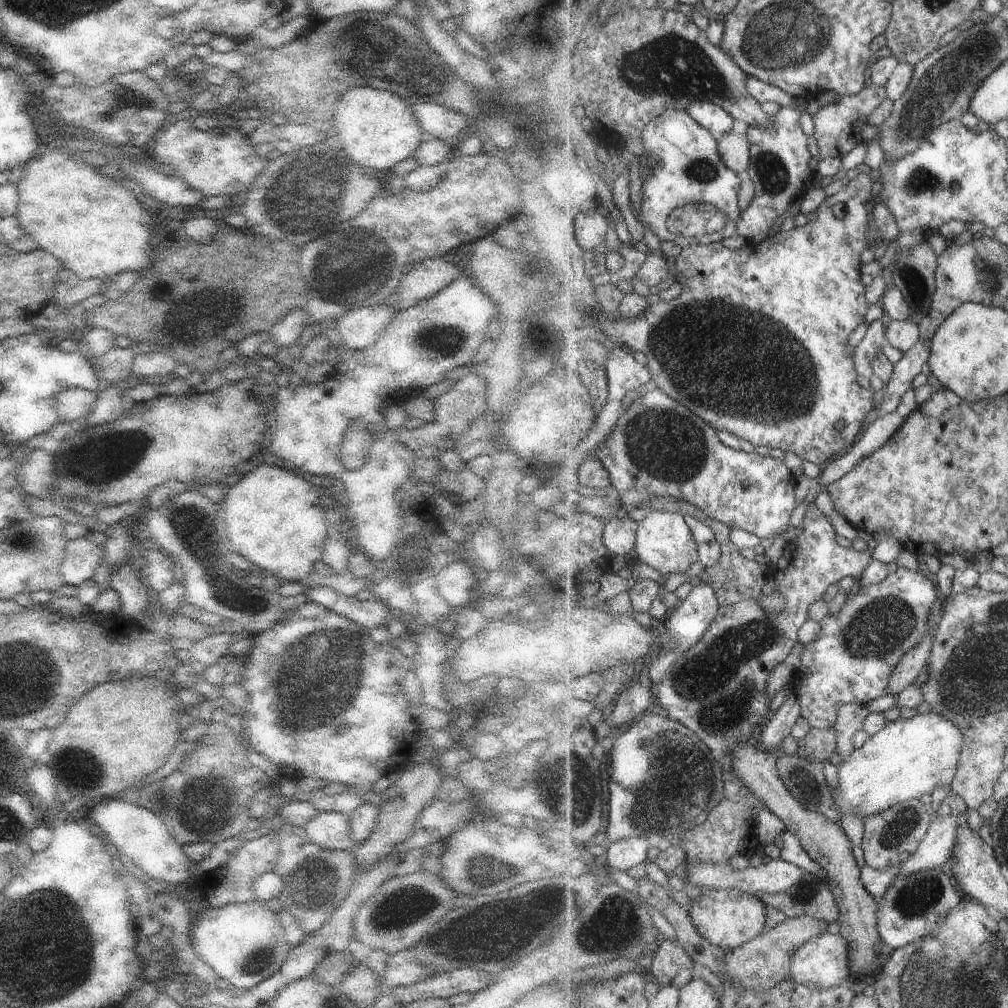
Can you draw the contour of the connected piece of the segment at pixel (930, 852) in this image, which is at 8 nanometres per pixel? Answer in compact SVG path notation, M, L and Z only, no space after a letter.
M965 813L947 816L935 814L927 836L921 841L920 848L902 864L897 878L913 876L937 867L947 868L951 863L959 829L966 822Z

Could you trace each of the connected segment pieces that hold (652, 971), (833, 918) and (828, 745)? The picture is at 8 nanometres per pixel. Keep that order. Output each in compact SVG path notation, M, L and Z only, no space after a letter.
M661 940L656 955L647 962L647 974L661 987L683 988L693 976L693 960L676 940Z
M817 867L815 873L807 873L799 884L782 893L756 892L769 907L783 911L787 918L809 915L823 922L837 922L840 910L837 899L830 889L830 881Z
M810 728L810 731L798 742L798 755L815 762L827 761L837 750L837 732L835 728Z

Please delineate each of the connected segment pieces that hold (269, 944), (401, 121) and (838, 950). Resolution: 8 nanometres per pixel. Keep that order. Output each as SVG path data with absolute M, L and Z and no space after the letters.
M255 897L243 904L208 907L200 914L192 913L190 926L191 942L197 956L213 969L218 978L230 982L235 988L249 990L273 976L292 949L285 941L277 913Z
M367 86L346 90L338 98L330 134L354 163L367 166L384 178L392 166L411 156L418 165L435 166L448 158L450 148L442 140L422 132L413 111L401 97Z
M821 933L807 941L792 958L792 973L789 977L812 989L824 989L843 985L850 981L850 942L841 933Z

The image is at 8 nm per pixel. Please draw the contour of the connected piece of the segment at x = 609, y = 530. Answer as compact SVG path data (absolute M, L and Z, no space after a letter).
M627 515L610 519L605 524L603 542L611 552L611 556L616 554L628 556L629 552L635 548L637 530L639 530L639 522Z

